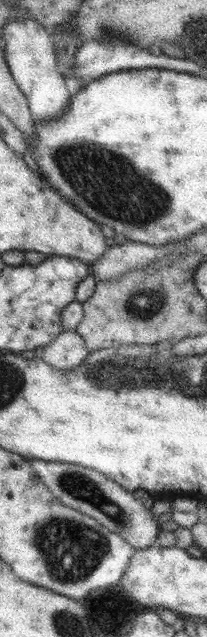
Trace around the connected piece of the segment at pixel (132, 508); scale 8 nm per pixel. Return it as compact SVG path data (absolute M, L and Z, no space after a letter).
M30 459L35 475L63 505L73 508L114 534L118 534L134 549L143 549L156 544L161 531L156 517L129 490L122 488L116 481L77 464L46 462Z

